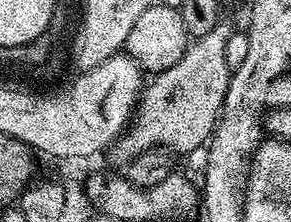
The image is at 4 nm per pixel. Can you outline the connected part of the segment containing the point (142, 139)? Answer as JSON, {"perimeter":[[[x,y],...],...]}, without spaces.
{"perimeter":[[[219,24],[212,28],[212,32],[194,38],[178,63],[153,75],[145,83],[138,109],[120,139],[120,147],[126,156],[137,156],[146,150],[159,148],[186,156],[190,151],[209,143],[222,116],[222,105],[230,87],[232,71],[228,55],[224,52],[228,49],[231,33],[231,27]]]}

